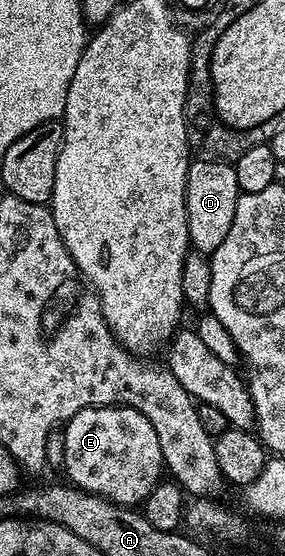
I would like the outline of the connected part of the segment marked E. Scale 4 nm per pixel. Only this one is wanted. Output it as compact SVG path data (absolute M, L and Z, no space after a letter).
M99 405L93 409L78 411L63 426L65 435L65 463L63 472L68 472L67 480L77 489L105 497L115 505L140 507L146 498L156 490L162 479L166 466L162 459L162 447L154 427L150 427L150 419L137 409L127 409L124 405Z

